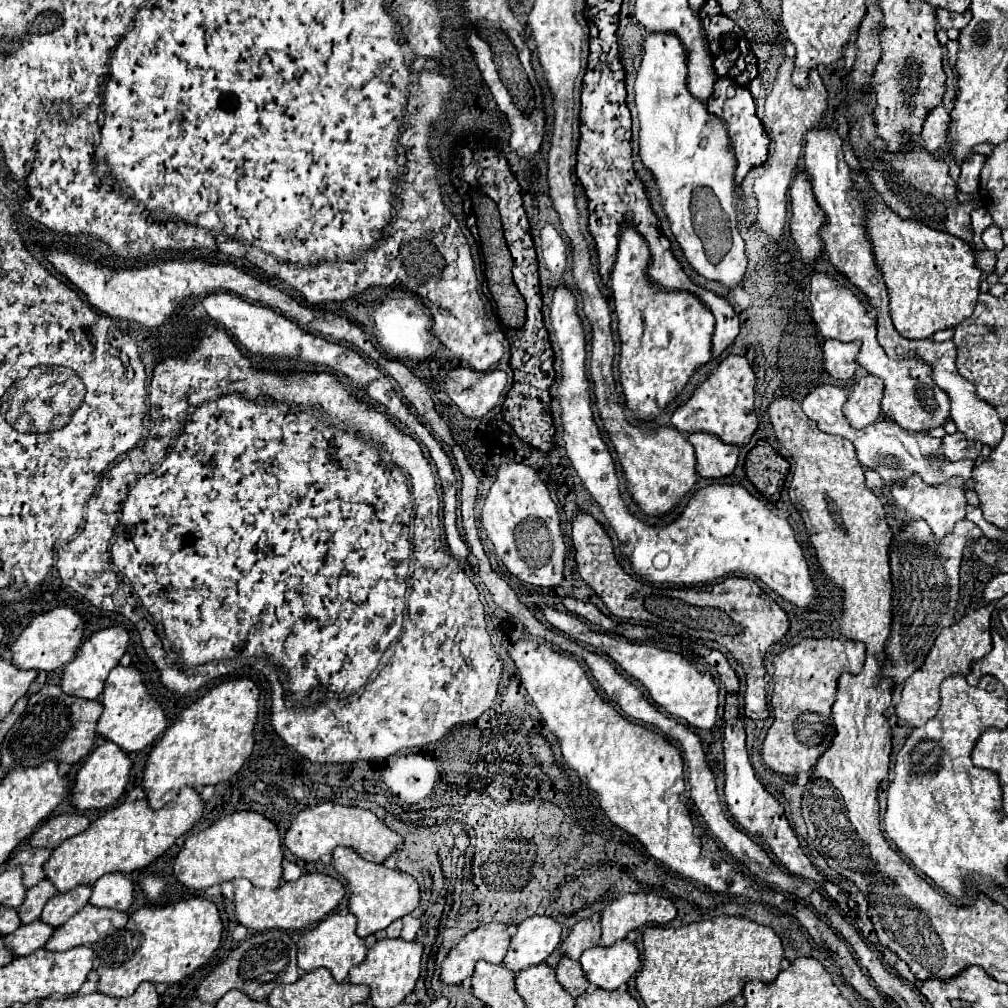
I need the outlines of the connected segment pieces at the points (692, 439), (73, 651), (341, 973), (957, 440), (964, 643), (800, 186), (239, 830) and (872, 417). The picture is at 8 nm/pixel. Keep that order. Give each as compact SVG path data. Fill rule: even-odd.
M706 432L688 434L688 442L696 450L696 472L702 478L720 478L732 474L736 468L740 448L724 444L718 436Z
M58 606L50 612L44 612L36 616L28 628L18 636L18 640L12 644L12 662L18 668L24 670L58 670L64 664L68 664L72 658L76 658L78 648L84 638L84 620L82 616L70 608L70 606Z
M332 914L326 920L318 922L314 928L306 930L298 942L298 966L304 972L316 968L328 968L334 980L344 982L352 966L358 966L366 960L368 948L360 936L356 936L356 918L350 914Z
M954 432L954 434L946 434L942 438L942 448L940 448L946 456L948 462L958 462L964 458L978 458L982 444L980 442L970 442L962 432Z
M992 604L982 606L982 608L966 614L962 620L954 622L952 628L944 628L944 632L940 632L940 636L936 638L936 644L932 646L932 652L928 652L924 664L902 686L900 702L894 708L898 718L902 718L908 726L914 728L914 726L922 726L926 720L936 716L936 712L940 708L940 696L938 696L940 682L950 674L968 674L970 664L990 652L990 648L992 648L990 614L992 614Z
M798 174L790 186L790 200L792 200L792 218L790 218L790 232L796 240L796 246L802 252L804 262L814 262L824 242L820 238L820 226L824 224L824 212L816 204L812 196L810 182L806 174Z
M234 812L214 822L210 828L186 838L184 848L174 860L174 876L186 888L192 890L204 890L234 878L248 878L258 888L278 888L282 884L282 862L284 862L284 850L282 850L282 836L278 826L260 812Z
M864 376L848 396L844 414L854 428L866 428L880 416L880 398L884 384L876 376Z

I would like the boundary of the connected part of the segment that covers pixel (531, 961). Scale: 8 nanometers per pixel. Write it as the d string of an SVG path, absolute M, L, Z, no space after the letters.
M532 916L516 926L504 964L512 972L544 962L560 944L562 926L550 916Z

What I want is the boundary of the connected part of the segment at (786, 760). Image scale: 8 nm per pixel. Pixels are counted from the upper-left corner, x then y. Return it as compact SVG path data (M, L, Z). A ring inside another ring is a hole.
M806 638L796 646L786 648L774 656L774 686L776 700L772 700L774 722L762 744L762 758L768 768L778 774L798 774L812 770L820 752L824 752L832 738L830 708L834 704L838 678L842 672L858 674L866 660L866 648L854 640L816 640Z

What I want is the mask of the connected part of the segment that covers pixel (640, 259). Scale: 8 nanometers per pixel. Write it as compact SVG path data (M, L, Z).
M626 222L620 232L618 240L618 254L612 268L612 296L616 302L616 316L618 316L618 334L620 334L620 384L624 388L626 404L630 410L634 410L636 418L654 418L658 416L666 404L674 400L674 396L682 390L682 386L688 382L690 374L696 366L710 360L710 338L714 332L714 318L704 304L700 304L698 296L692 296L692 292L684 290L666 290L654 284L648 278L648 244L644 244L644 238L640 232L636 232L636 226L632 222Z

